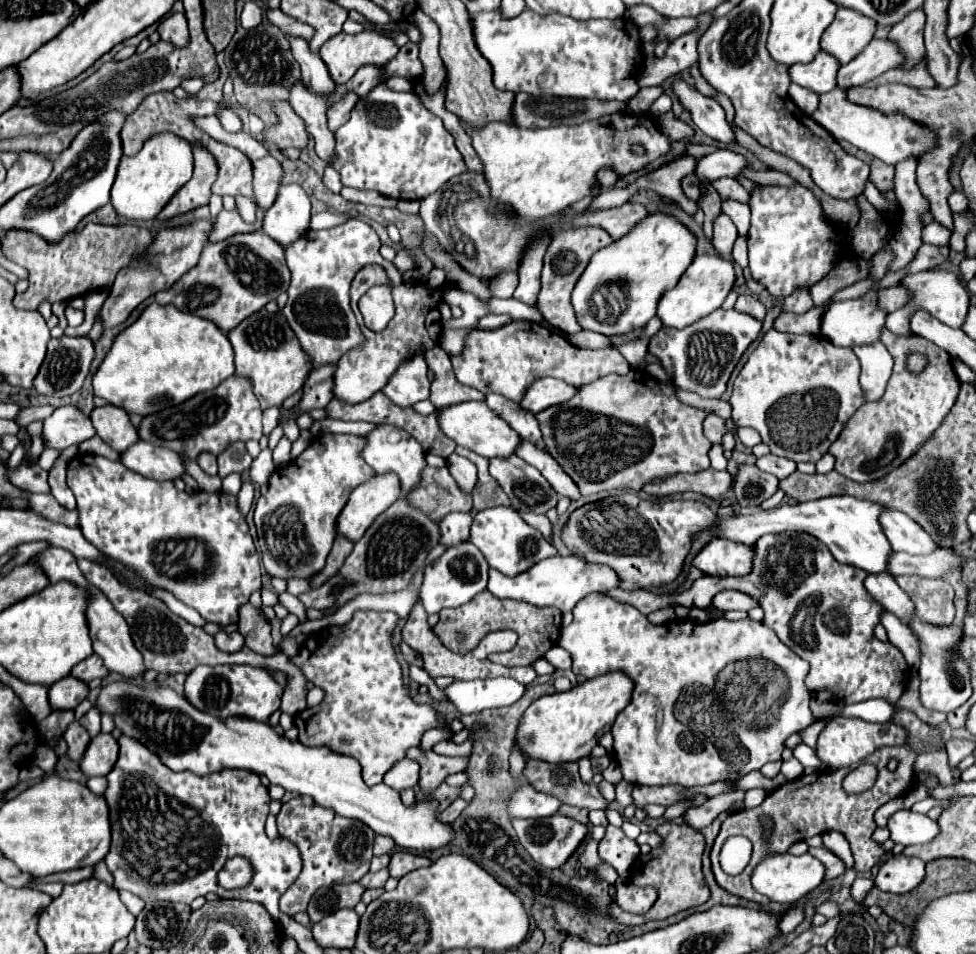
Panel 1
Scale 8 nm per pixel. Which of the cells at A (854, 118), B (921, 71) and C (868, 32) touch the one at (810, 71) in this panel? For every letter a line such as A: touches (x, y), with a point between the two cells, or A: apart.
A: touches (827, 91)
B: apart
C: touches (832, 55)

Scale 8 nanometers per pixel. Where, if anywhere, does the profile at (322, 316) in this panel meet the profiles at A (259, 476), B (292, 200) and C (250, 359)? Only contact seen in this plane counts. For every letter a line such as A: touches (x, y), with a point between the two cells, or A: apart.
A: apart
B: touches (296, 239)
C: touches (297, 338)

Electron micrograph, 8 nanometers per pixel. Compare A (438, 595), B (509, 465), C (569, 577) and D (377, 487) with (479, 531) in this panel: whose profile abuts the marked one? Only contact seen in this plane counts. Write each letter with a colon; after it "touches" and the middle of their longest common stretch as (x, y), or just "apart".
A: touches (480, 553)
B: touches (515, 509)
C: touches (521, 571)
D: apart

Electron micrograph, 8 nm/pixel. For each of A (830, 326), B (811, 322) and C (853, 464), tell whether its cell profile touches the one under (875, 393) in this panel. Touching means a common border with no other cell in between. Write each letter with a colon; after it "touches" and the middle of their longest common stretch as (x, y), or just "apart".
A: touches (866, 345)
B: apart
C: touches (890, 374)

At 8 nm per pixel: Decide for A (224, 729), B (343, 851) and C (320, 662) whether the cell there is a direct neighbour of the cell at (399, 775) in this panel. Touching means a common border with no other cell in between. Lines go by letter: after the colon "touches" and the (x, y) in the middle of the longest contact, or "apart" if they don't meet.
A: touches (391, 787)
B: apart
C: touches (391, 768)

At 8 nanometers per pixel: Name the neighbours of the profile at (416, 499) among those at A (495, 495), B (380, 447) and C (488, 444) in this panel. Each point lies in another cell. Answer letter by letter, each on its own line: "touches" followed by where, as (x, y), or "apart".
A: touches (472, 501)
B: touches (416, 482)
C: apart

